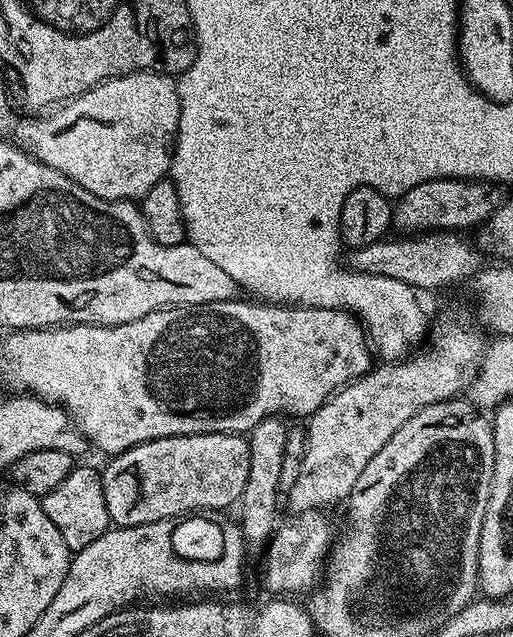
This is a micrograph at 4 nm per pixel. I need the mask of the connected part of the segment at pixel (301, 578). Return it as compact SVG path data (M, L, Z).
M320 512L304 513L293 520L297 521L290 525L282 524L267 546L269 558L265 561L265 581L273 595L297 595L293 593L304 594L312 590L322 576L323 566L335 541L332 523Z

